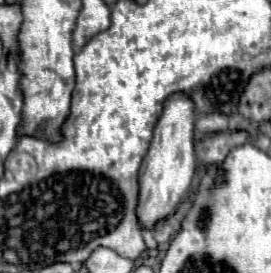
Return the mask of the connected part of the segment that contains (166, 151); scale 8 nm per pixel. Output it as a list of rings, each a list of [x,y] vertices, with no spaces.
[[[172,95],[166,105],[164,113],[154,129],[154,137],[150,149],[144,157],[140,167],[140,191],[138,191],[138,205],[136,217],[142,229],[154,229],[166,217],[170,217],[182,199],[188,195],[194,179],[194,105],[186,95]]]

